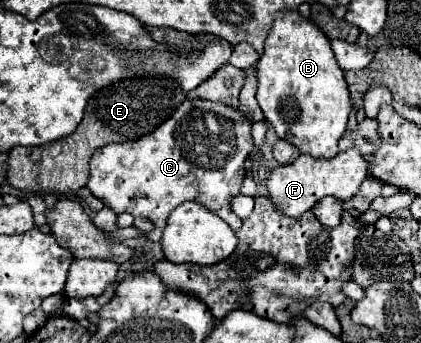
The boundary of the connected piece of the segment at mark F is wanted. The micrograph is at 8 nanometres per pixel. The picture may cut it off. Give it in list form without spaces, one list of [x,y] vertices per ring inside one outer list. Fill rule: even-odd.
[[[347,150],[329,160],[301,154],[295,162],[291,162],[287,166],[277,166],[265,184],[267,184],[269,196],[271,196],[271,202],[275,204],[275,208],[279,208],[279,212],[285,212],[287,216],[295,218],[295,216],[301,216],[303,212],[311,210],[311,204],[315,204],[323,196],[351,200],[359,192],[359,186],[365,178],[367,178],[367,160],[359,152]]]

